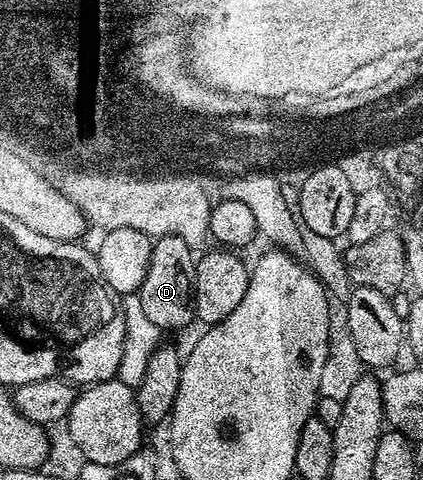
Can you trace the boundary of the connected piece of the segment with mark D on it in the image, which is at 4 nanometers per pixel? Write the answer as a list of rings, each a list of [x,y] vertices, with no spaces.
[[[163,235],[154,242],[151,261],[147,265],[147,273],[141,282],[139,294],[147,317],[161,332],[177,331],[189,322],[194,322],[193,282],[196,272],[194,248],[189,247],[183,237]]]

